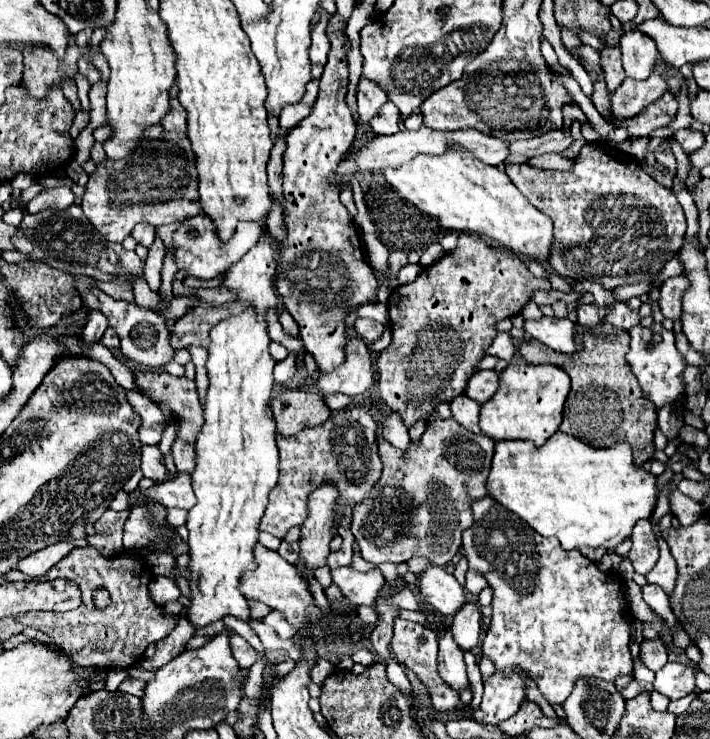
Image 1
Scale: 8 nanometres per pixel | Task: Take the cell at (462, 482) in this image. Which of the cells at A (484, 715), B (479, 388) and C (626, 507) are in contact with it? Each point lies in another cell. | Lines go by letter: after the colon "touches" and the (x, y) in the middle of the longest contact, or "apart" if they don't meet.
A: touches (473, 520)
B: apart
C: touches (489, 468)

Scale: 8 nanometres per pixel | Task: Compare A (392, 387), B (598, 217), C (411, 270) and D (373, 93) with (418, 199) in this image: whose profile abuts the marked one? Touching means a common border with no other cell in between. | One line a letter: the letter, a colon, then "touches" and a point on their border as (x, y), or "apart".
A: touches (493, 244)
B: touches (535, 207)
C: apart
D: apart

